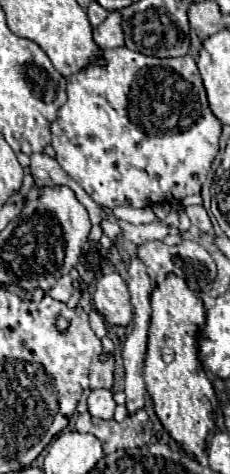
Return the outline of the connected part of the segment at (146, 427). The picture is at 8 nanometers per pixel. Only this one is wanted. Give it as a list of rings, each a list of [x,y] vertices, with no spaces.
[[[144,410],[126,416],[122,422],[100,420],[86,412],[78,416],[76,430],[100,438],[104,454],[110,454],[117,450],[128,450],[148,444],[152,436],[152,422]]]

